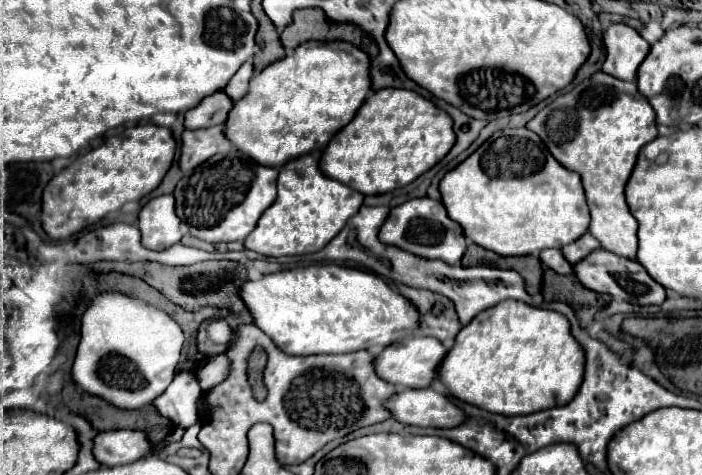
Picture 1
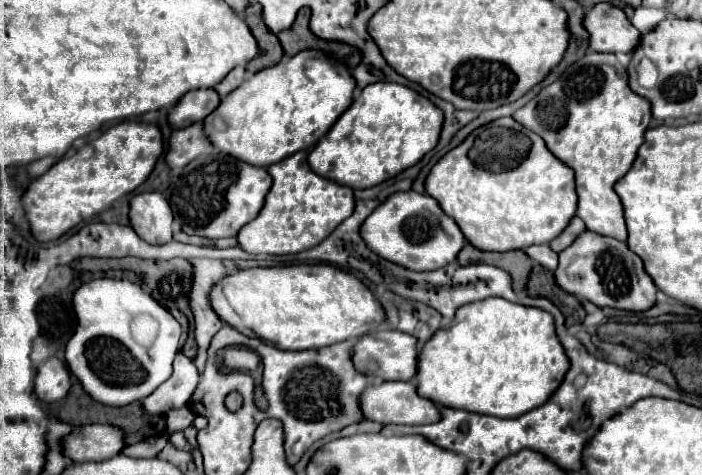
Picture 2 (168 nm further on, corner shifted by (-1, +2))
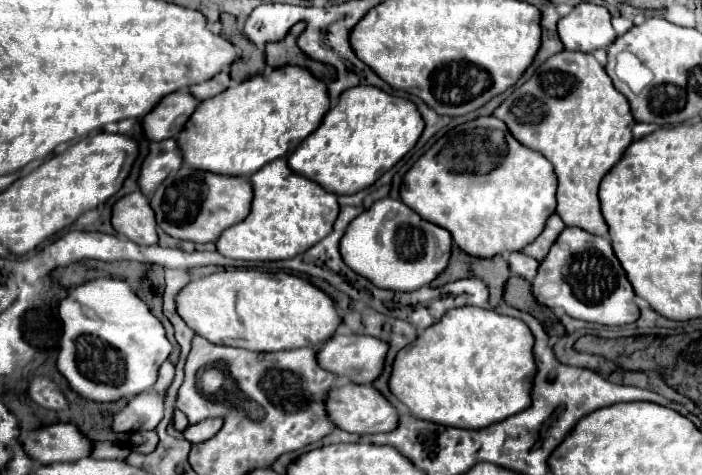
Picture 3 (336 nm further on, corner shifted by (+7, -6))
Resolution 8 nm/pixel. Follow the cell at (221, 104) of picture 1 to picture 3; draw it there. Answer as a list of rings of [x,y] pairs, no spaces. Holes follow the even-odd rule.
[[[178,89],[176,93],[162,97],[160,105],[156,105],[156,109],[152,109],[152,113],[142,119],[144,137],[148,141],[164,141],[168,137],[176,137],[194,109],[196,99],[188,93],[188,89]]]

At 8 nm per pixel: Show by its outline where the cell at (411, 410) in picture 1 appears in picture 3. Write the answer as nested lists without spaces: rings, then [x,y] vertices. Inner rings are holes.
[[[346,383],[340,387],[332,387],[328,391],[328,397],[324,399],[326,411],[330,421],[348,433],[356,435],[368,435],[368,433],[384,433],[398,425],[398,413],[396,409],[372,387],[372,385],[358,385],[358,383]]]

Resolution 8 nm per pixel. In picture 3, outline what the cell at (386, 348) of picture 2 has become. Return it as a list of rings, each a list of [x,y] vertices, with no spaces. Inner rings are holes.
[[[334,333],[334,337],[330,337],[322,347],[318,347],[316,355],[318,355],[318,363],[322,365],[322,369],[338,377],[348,377],[354,383],[372,383],[382,371],[386,351],[388,351],[388,345],[384,345],[384,341],[376,337]]]

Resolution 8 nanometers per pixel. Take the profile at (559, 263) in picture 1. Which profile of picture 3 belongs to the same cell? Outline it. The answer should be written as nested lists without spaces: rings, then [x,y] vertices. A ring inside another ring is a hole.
[[[510,253],[508,255],[508,265],[510,265],[510,271],[514,275],[520,275],[520,277],[532,281],[536,277],[536,273],[538,273],[540,263],[536,259],[524,255],[524,253]]]

